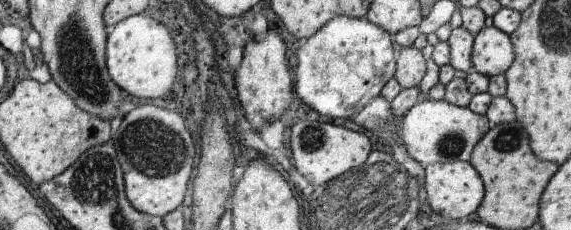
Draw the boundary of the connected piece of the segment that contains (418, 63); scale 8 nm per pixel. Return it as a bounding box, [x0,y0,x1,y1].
[395,46,427,89]

